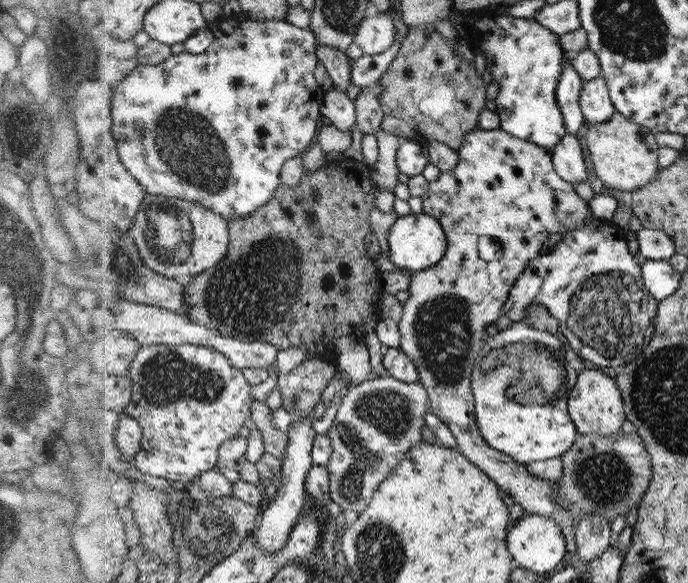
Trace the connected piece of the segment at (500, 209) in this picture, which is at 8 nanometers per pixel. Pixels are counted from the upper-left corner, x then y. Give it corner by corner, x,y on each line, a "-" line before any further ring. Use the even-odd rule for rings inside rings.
476,128
470,131
460,147
459,159
451,171
441,172
434,181
429,181
428,190
421,196
424,203
424,214
435,217
440,221
448,237
447,253
440,260
440,264
426,271
412,273
408,300
403,303
401,319
398,323
400,331
399,349
402,349
413,361
419,371
419,380
428,390
432,412
436,413
442,422
448,425
456,439
456,444
464,457
483,469
489,477
506,494
512,496
516,504
524,508
528,514
548,516
556,521
566,534
566,551
574,553
574,520
572,513
556,501
559,492
559,480
549,482
548,479
532,475
524,463
516,461
508,453
500,452
487,443
479,431
475,418
475,396
471,388
472,369
475,366
482,347
484,326
494,322
500,316
504,302
511,296
511,289
516,278
529,264
528,260
535,259
542,253
548,236
556,233
566,233
579,228
585,219
592,215
588,203
574,191
573,184
564,180
556,170
549,150
534,144
532,141
522,140
512,136
504,129
484,130
-
480,236
496,236
502,244
502,258
500,260
480,260
478,240

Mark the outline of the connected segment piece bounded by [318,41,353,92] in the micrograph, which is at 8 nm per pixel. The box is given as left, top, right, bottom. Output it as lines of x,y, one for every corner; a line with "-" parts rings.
318,42
318,56
320,61
326,66
330,74
334,87
341,91
348,92
352,88
352,60
346,52
340,52
332,46
324,46

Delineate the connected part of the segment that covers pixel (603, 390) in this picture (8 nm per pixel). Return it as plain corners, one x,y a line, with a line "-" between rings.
587,368
577,374
576,382
568,395
568,412
579,434
582,435
616,435
624,422
624,404
622,404
619,385
614,378
602,374
600,370

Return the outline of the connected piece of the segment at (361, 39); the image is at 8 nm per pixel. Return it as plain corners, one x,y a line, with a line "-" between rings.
368,12
358,23
355,43
363,50
363,54
380,54
394,43
396,28
392,22
392,12

